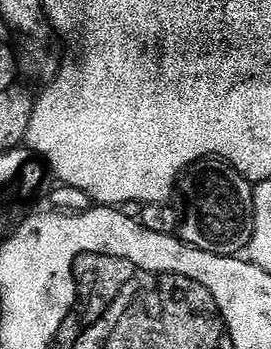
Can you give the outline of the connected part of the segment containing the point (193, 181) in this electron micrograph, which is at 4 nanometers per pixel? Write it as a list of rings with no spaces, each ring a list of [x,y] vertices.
[[[198,160],[179,177],[177,196],[183,199],[183,208],[178,239],[218,256],[239,256],[253,234],[252,187],[251,181],[226,160]]]

